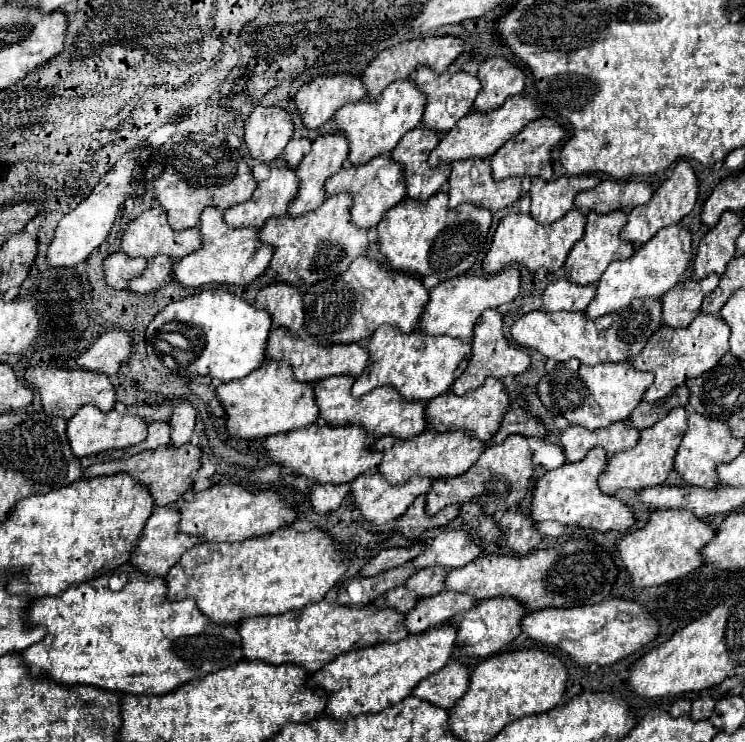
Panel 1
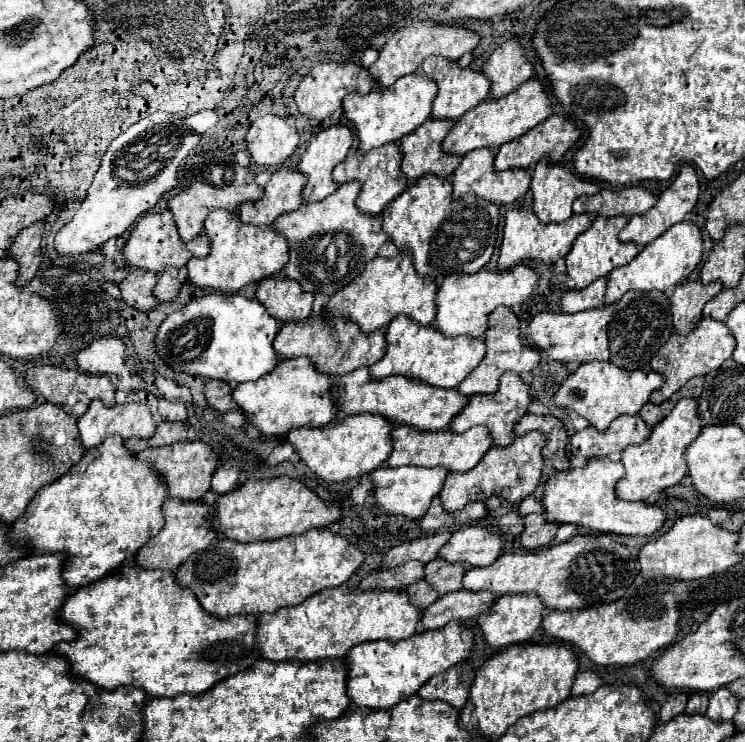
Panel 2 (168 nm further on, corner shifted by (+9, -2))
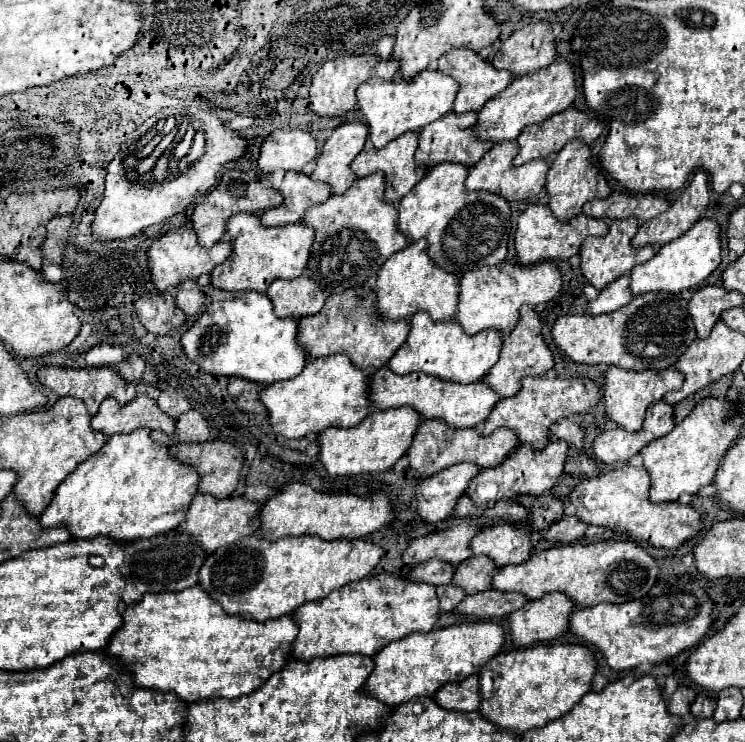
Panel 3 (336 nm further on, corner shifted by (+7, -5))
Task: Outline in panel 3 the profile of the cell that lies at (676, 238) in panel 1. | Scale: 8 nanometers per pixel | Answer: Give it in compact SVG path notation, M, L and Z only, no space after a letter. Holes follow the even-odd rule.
M700 218L686 234L678 240L672 240L658 248L656 256L646 264L640 264L632 270L630 288L634 294L644 292L682 292L700 286L722 262L722 246L720 246L720 226L716 220Z

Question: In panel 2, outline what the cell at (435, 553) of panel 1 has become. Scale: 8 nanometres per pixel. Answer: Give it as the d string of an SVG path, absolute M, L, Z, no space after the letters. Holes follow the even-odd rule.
M462 527L452 533L446 545L440 547L438 557L448 563L462 563L468 567L480 567L494 563L504 549L504 539L488 527Z

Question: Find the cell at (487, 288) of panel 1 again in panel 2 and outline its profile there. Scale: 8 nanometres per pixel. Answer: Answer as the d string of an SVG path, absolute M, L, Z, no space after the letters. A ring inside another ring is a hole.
M526 263L514 265L506 271L478 271L474 275L448 275L442 285L438 287L436 293L436 319L434 327L444 335L444 337L482 337L486 331L486 315L492 313L496 307L506 305L518 305L524 299L530 297L534 285L536 285L536 273L530 269Z

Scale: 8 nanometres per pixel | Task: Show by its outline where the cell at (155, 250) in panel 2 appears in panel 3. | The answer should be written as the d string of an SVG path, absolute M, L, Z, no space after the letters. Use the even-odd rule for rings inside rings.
M182 226L178 230L170 230L160 240L154 240L150 250L148 250L150 268L152 268L152 282L156 284L156 288L160 292L172 290L184 280L198 280L202 274L212 274L212 270L218 264L222 264L224 260L228 260L230 254L232 254L232 244L228 240L222 240L212 248L202 248L198 244L196 234L194 234L192 228Z

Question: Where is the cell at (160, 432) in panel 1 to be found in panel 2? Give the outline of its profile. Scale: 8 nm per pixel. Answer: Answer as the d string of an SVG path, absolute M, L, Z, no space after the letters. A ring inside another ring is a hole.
M160 421L156 427L156 433L150 437L146 447L164 447L176 441L186 439L186 423L170 423L170 421Z

